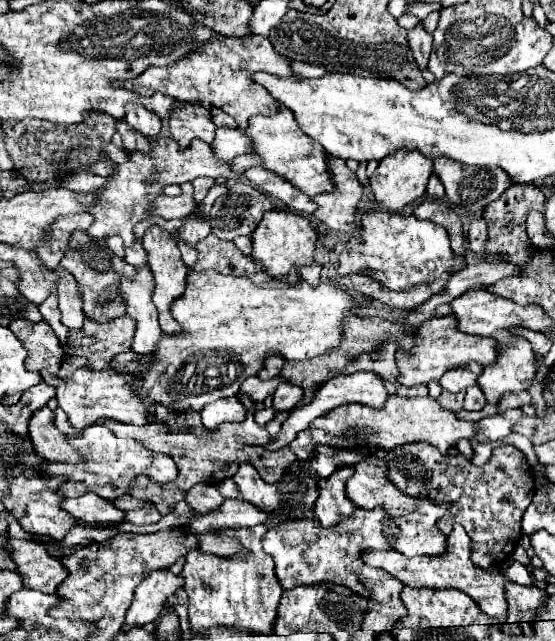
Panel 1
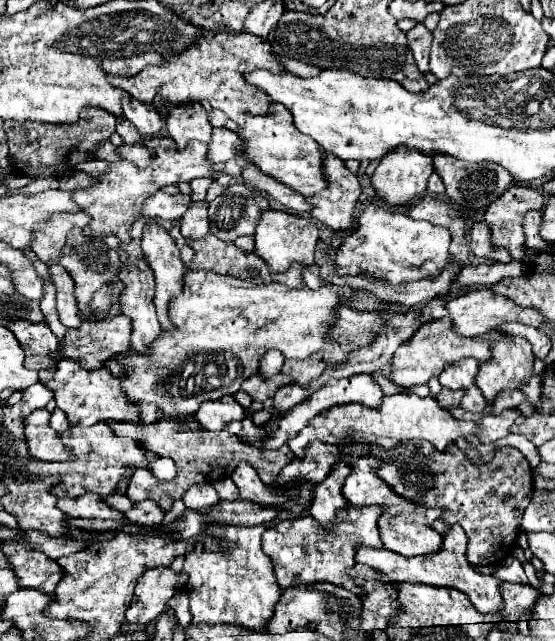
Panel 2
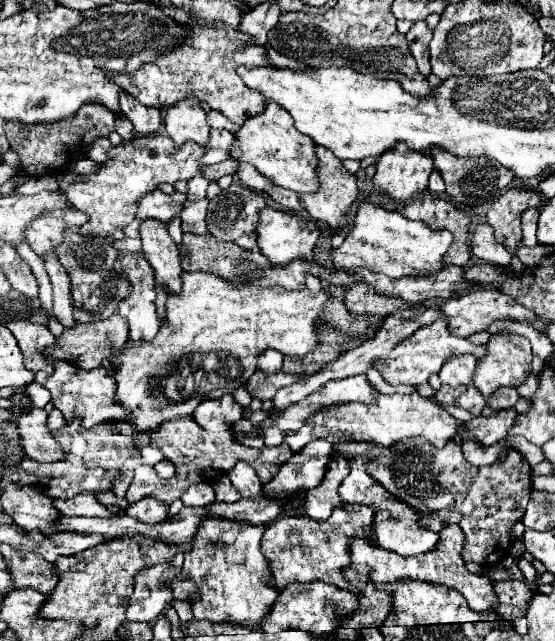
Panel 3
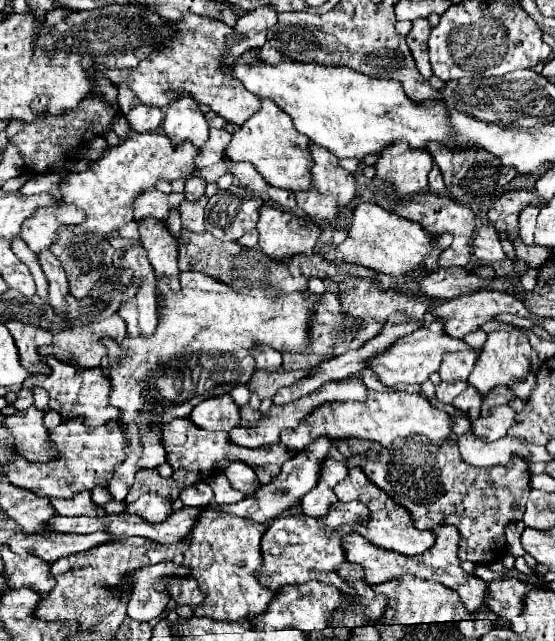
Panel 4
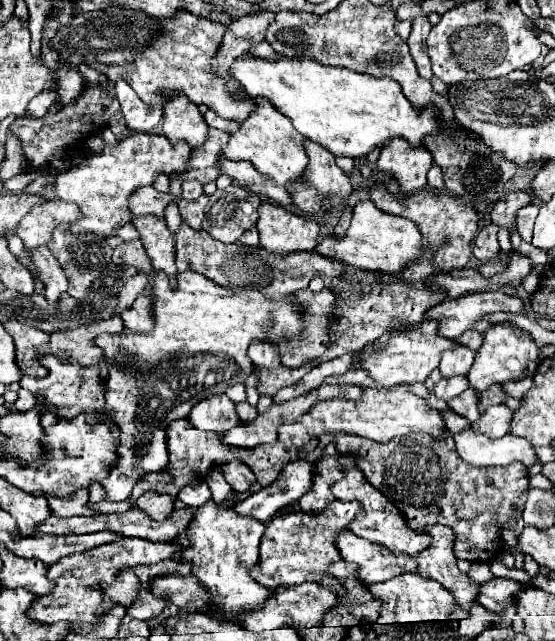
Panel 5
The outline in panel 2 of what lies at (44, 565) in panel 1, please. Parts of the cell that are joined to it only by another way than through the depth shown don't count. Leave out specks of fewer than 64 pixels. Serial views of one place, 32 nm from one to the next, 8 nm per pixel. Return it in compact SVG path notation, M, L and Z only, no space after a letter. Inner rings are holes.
M8 540L2 550L8 556L8 562L14 566L20 588L34 588L52 596L56 584L64 578L64 572L56 560L46 558L46 554L40 550L28 548L24 542Z

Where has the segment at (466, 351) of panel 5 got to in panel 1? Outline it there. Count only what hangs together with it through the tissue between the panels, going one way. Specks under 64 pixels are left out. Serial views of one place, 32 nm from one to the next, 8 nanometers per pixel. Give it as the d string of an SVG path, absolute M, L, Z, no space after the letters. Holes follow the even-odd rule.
M476 362L468 364L466 368L454 368L454 370L450 370L450 372L446 372L442 376L440 386L444 390L448 390L448 392L454 392L454 394L456 392L462 392L462 390L470 388L472 384L476 384L480 372L482 372L482 366L476 364Z

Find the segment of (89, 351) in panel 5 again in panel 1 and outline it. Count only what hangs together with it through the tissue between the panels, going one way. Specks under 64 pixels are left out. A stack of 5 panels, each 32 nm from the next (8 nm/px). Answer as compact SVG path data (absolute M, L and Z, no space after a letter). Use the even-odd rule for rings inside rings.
M130 316L106 324L86 320L82 330L70 330L68 344L72 354L88 358L90 368L106 370L118 354L132 350L132 332L136 332L136 322Z

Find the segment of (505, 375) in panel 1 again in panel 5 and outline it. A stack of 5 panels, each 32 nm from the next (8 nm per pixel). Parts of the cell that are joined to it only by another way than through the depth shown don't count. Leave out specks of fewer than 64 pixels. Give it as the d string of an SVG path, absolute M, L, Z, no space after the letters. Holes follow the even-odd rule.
M496 324L492 330L484 332L484 344L476 352L476 360L470 368L468 382L478 392L488 390L492 384L504 384L508 380L522 380L528 374L530 362L530 334L516 324Z

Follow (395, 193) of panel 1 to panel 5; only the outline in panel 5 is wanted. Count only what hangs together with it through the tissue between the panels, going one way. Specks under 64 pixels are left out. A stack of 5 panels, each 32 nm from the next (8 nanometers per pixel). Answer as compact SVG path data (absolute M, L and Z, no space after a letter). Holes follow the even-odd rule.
M392 140L380 150L378 158L378 170L394 178L406 194L426 188L426 174L430 166L432 154L424 146L412 148L406 140Z

